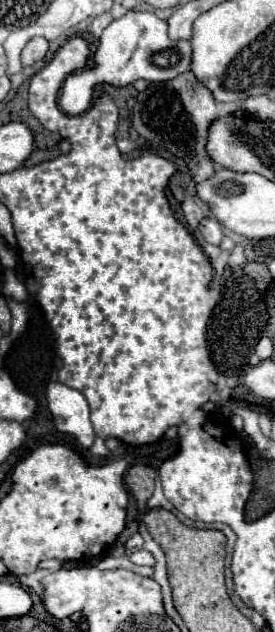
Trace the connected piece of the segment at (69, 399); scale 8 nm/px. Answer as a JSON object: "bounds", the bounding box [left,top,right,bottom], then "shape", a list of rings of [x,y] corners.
{"bounds":[47,382,95,450],"shape":[[[49,382],[47,404],[59,432],[71,434],[85,450],[93,446],[95,432],[89,420],[89,404],[79,390],[61,382]]]}

